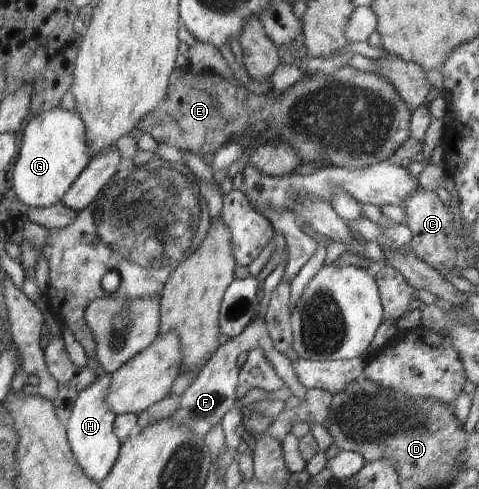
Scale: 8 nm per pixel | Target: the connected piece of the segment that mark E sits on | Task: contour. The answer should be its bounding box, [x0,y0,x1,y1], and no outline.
[136,66,410,170]

